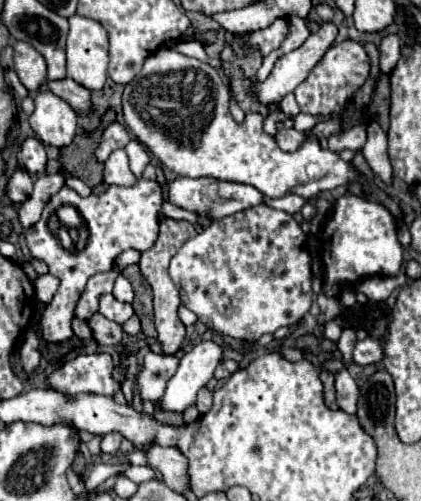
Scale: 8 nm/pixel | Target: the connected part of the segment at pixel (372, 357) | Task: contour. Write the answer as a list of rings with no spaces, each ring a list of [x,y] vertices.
[[[366,337],[364,341],[358,341],[354,351],[352,351],[352,361],[358,365],[368,365],[368,363],[380,363],[384,357],[380,341]]]

